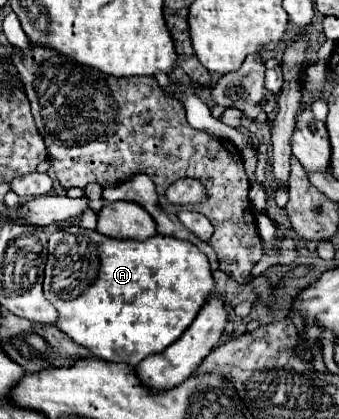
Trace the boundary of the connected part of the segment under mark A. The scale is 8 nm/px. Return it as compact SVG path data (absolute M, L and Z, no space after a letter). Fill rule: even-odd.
M66 227L66 229L58 229L56 233L52 233L52 237L48 241L48 261L46 261L46 271L44 271L44 295L46 295L46 299L60 313L58 327L60 327L62 333L66 333L68 337L72 337L78 345L86 347L94 357L104 359L104 361L124 361L128 365L138 365L144 357L164 351L168 345L172 345L188 329L188 325L198 315L200 307L208 301L212 289L214 289L214 279L212 279L212 273L210 273L210 265L208 265L206 255L198 247L194 247L192 243L180 241L176 237L154 235L154 237L146 239L146 241L110 239L110 237L100 235L98 231L88 231L88 229L82 229L82 227ZM80 293L84 293L84 299L76 299Z

